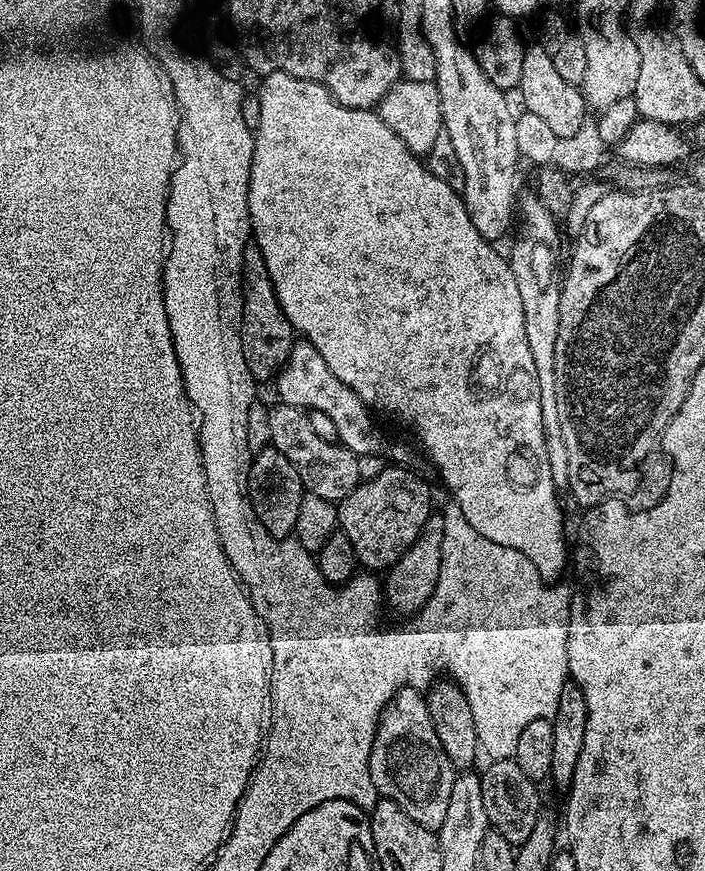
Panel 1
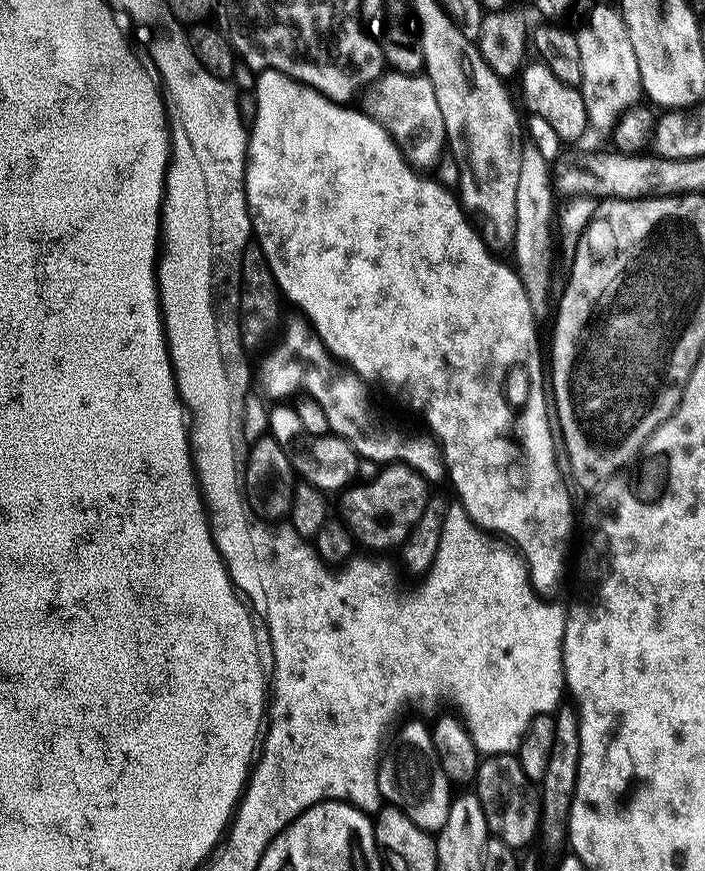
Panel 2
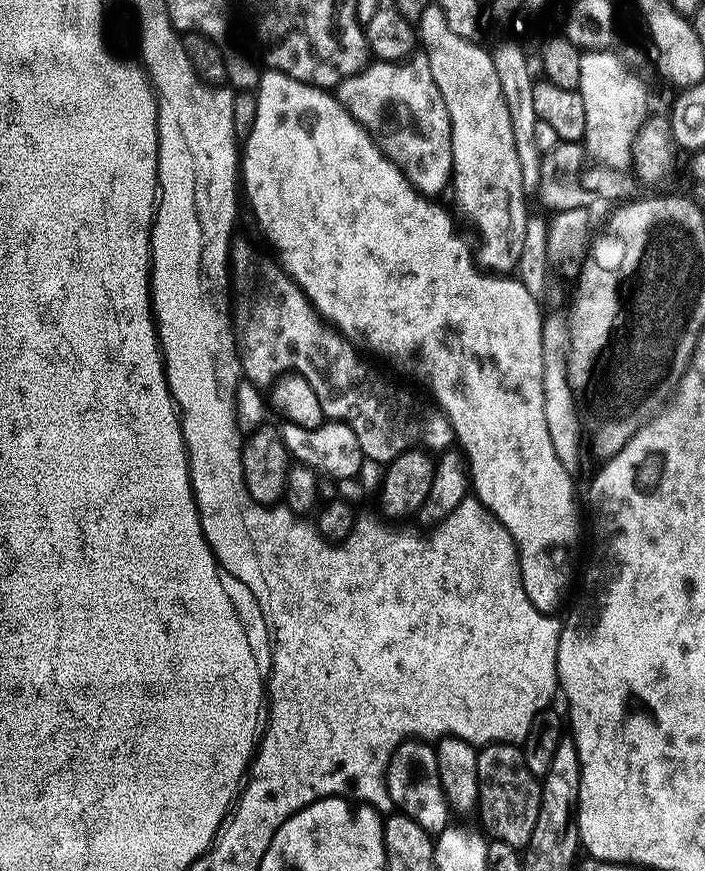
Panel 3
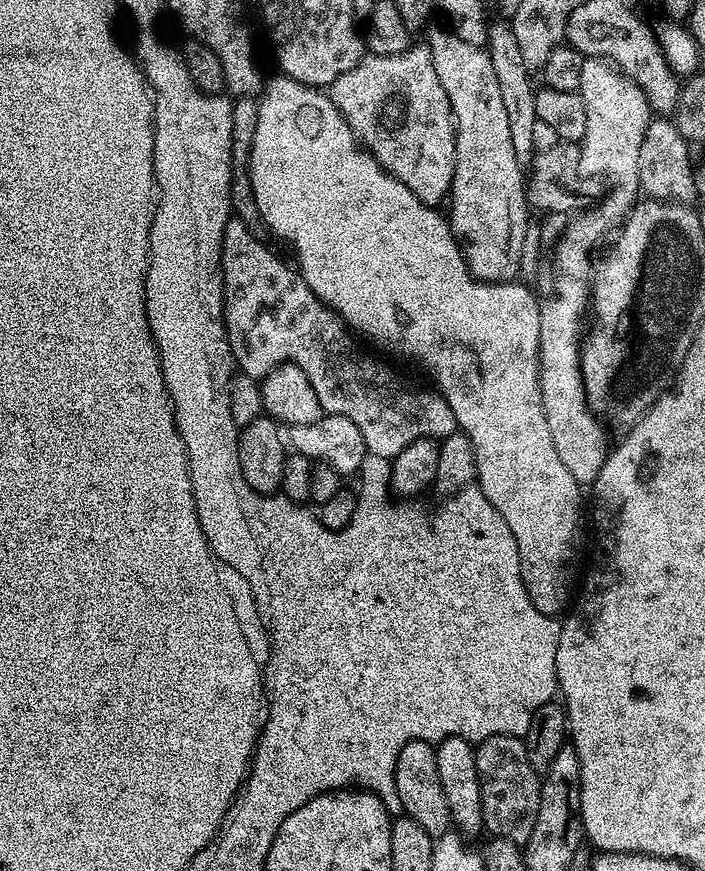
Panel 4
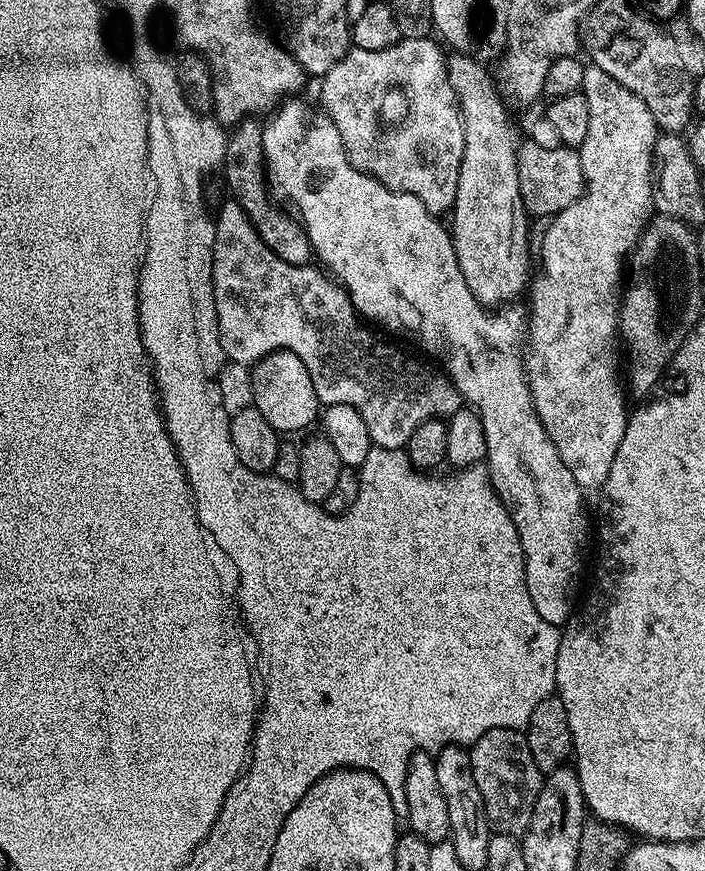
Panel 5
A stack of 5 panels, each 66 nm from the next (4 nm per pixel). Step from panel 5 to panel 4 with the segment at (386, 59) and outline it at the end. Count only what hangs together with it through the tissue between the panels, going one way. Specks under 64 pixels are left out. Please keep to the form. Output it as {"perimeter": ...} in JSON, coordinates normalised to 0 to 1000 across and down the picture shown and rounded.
{"perimeter":[[[586,53],[570,62],[553,62],[552,64],[518,63],[491,85],[485,85],[468,98],[468,114],[471,121],[485,131],[485,135],[496,145],[496,149],[511,162],[518,175],[533,183],[539,189],[565,209],[570,209],[586,223],[609,237],[623,235],[623,230],[637,224],[641,219],[641,206],[644,204],[644,191],[647,189],[647,137],[641,133],[638,113],[633,113],[633,103],[627,103],[627,94],[621,94],[621,85],[616,85],[616,71],[606,53]]]}

